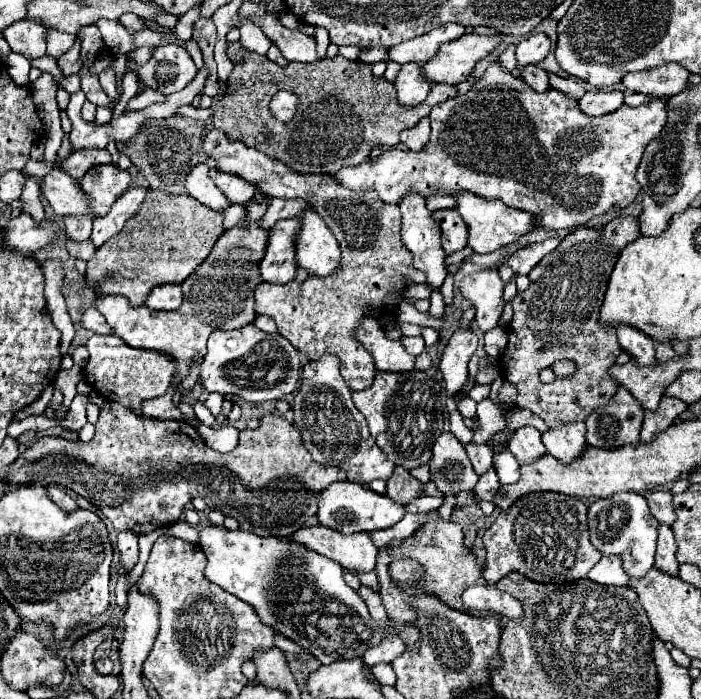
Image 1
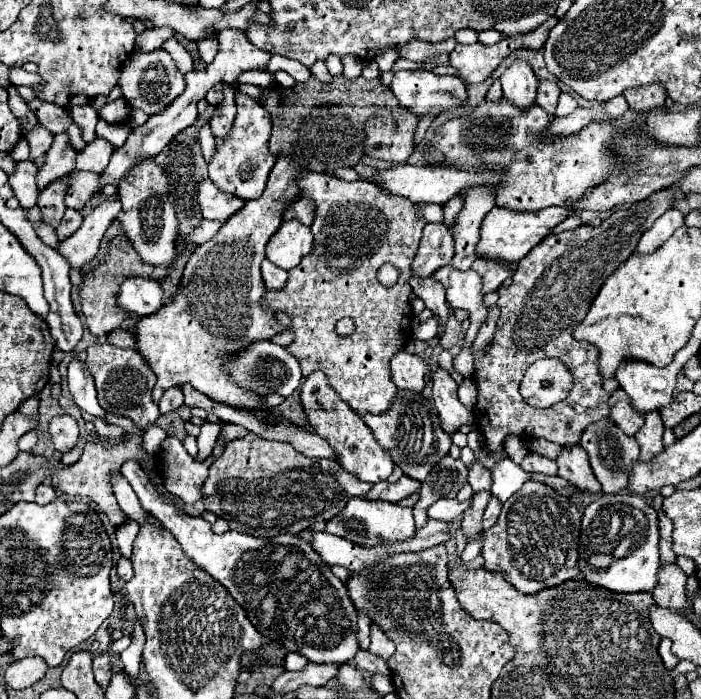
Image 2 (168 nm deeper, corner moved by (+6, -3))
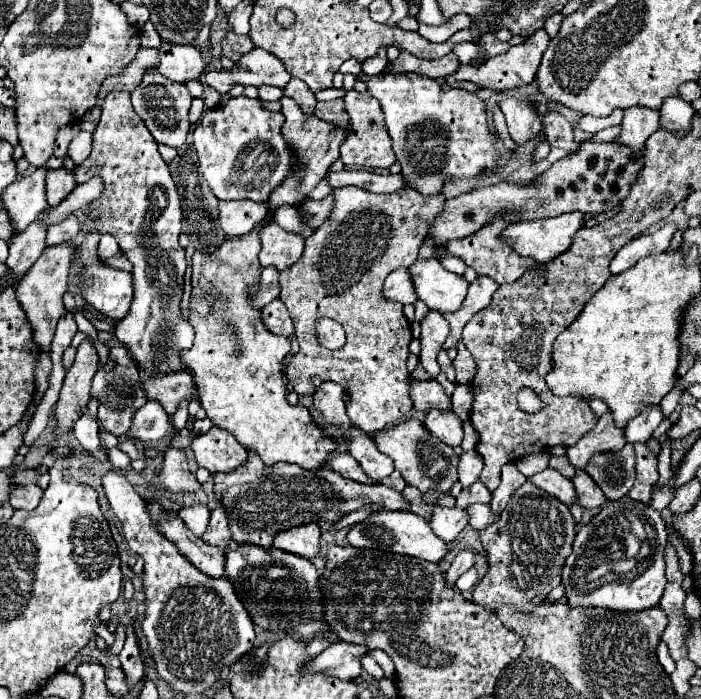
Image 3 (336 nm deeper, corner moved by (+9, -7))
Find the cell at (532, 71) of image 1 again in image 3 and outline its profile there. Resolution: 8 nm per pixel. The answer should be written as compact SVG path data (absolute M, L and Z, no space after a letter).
M548 109L544 115L544 133L554 147L562 147L566 151L576 151L576 145L572 143L572 125L558 113Z

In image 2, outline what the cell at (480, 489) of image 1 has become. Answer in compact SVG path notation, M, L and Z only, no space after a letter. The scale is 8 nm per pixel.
M475 493L473 495L473 505L463 513L463 521L461 521L461 531L465 535L465 543L471 539L477 539L483 533L481 521L483 521L483 511L485 505L489 501L491 493Z

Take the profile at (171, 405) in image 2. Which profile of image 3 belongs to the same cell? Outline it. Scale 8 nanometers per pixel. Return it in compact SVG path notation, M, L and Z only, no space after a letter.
M148 401L142 409L134 415L134 427L128 433L130 437L136 437L140 441L158 441L168 431L168 413L164 413L164 407L158 401Z

